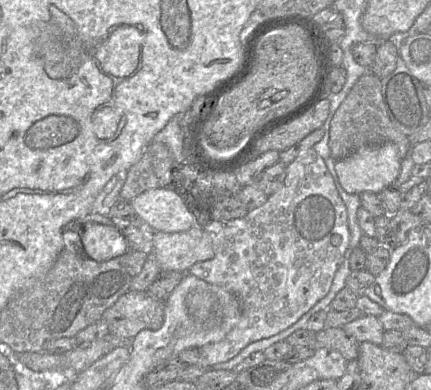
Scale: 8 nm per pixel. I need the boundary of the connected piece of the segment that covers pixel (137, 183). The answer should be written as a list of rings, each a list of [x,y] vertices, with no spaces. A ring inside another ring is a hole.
[[[151,141],[141,158],[124,174],[120,198],[131,201],[147,190],[170,187],[176,165],[166,145]]]

